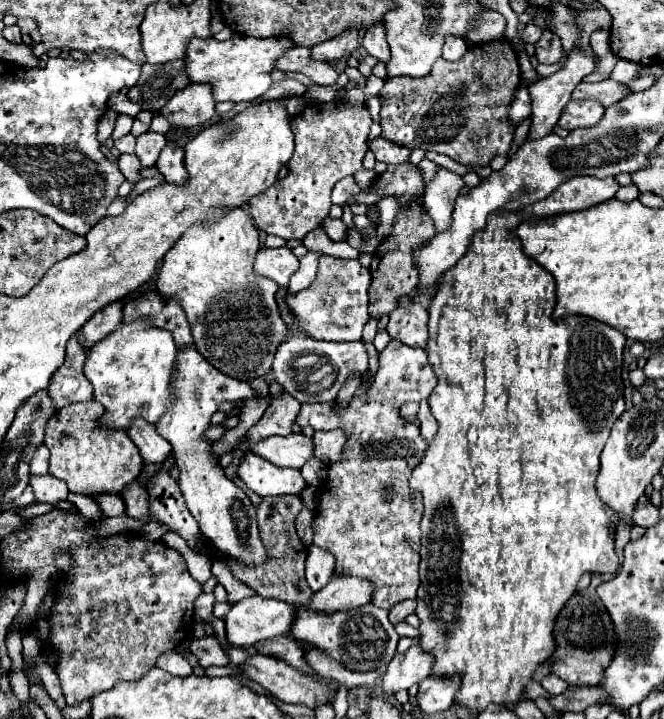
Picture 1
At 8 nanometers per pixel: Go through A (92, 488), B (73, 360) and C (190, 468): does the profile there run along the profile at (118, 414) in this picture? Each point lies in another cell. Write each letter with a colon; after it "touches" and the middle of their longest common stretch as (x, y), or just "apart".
A: touches (102, 414)
B: touches (86, 376)
C: touches (172, 388)

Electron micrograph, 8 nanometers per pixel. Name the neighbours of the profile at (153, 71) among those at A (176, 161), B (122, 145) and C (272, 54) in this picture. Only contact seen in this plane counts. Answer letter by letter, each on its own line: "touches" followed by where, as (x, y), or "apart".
A: apart
B: apart
C: touches (185, 71)

